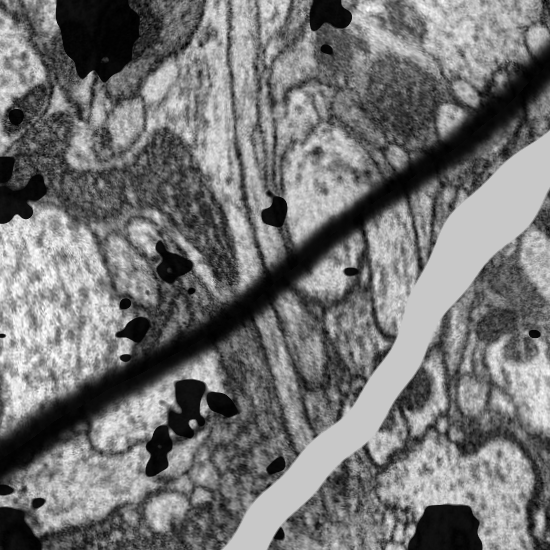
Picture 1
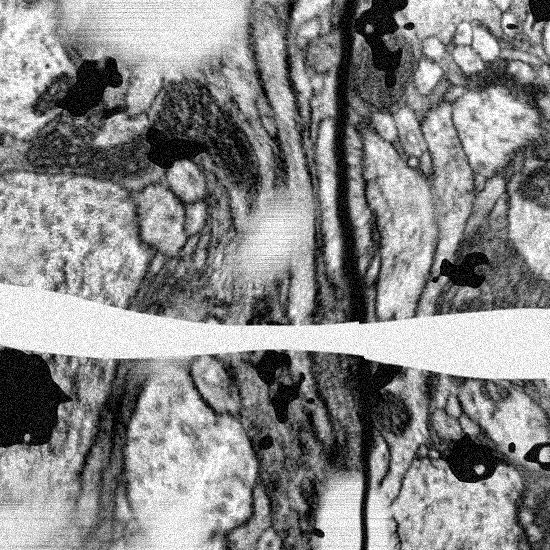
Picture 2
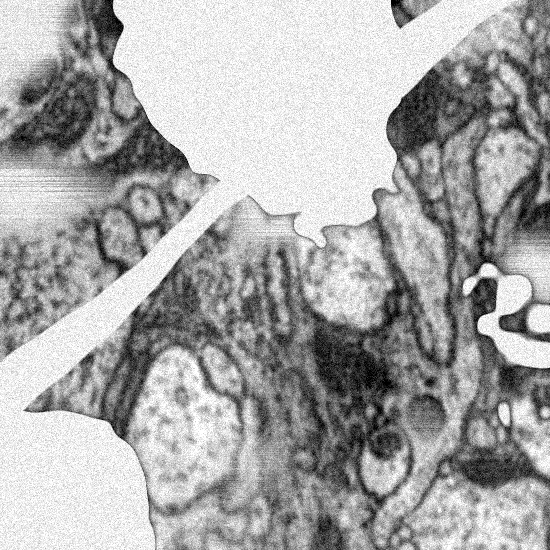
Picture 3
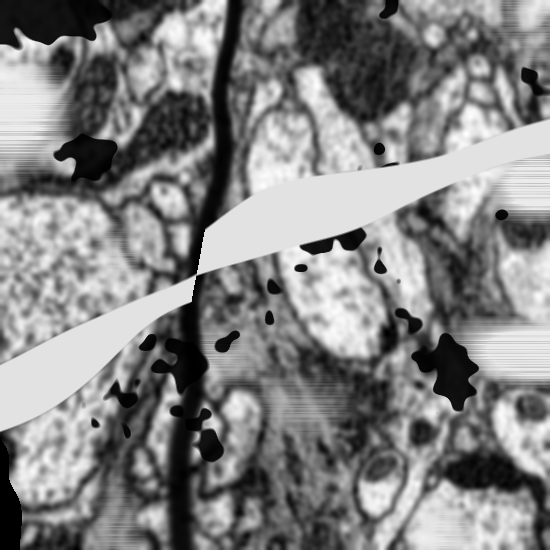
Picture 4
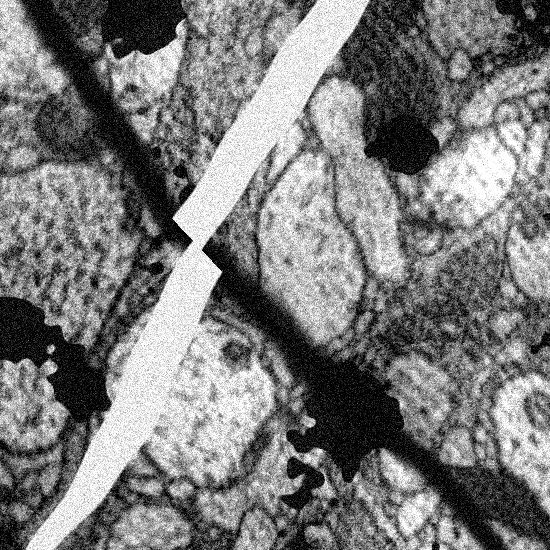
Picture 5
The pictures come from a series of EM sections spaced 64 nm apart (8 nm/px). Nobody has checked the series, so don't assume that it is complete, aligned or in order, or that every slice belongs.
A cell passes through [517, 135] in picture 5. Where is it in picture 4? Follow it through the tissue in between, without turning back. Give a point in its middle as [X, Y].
[483, 93]

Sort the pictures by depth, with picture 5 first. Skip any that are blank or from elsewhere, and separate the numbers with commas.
5, 4, 3, 2, 1

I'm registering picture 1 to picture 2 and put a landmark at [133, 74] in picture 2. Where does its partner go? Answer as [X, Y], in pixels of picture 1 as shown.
[116, 100]

